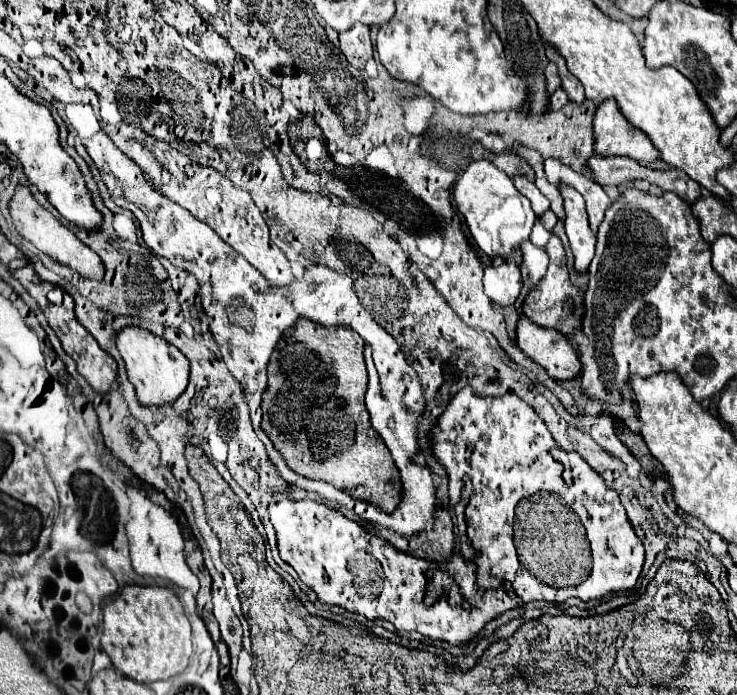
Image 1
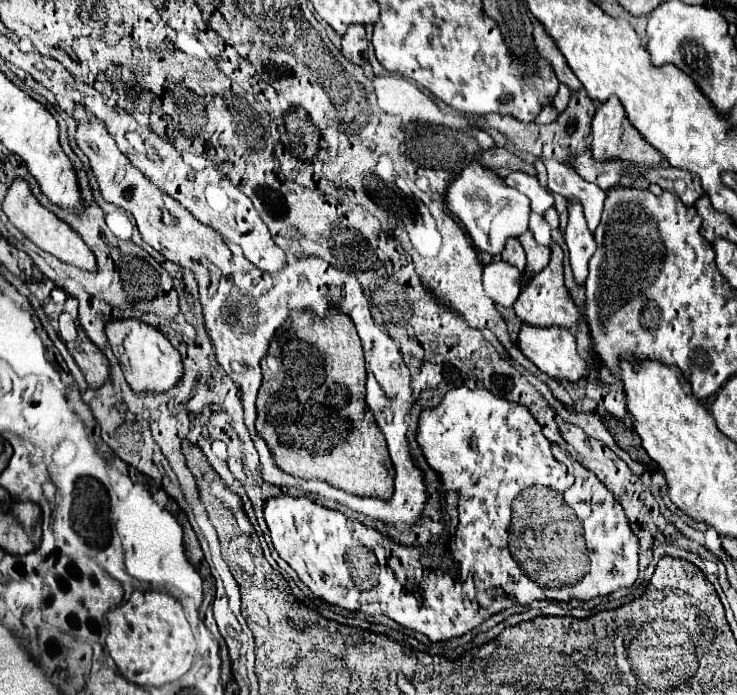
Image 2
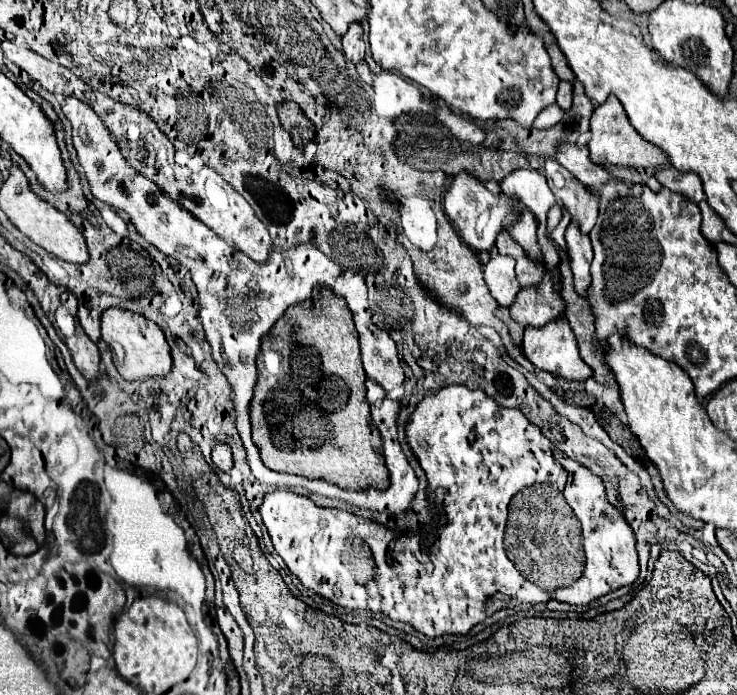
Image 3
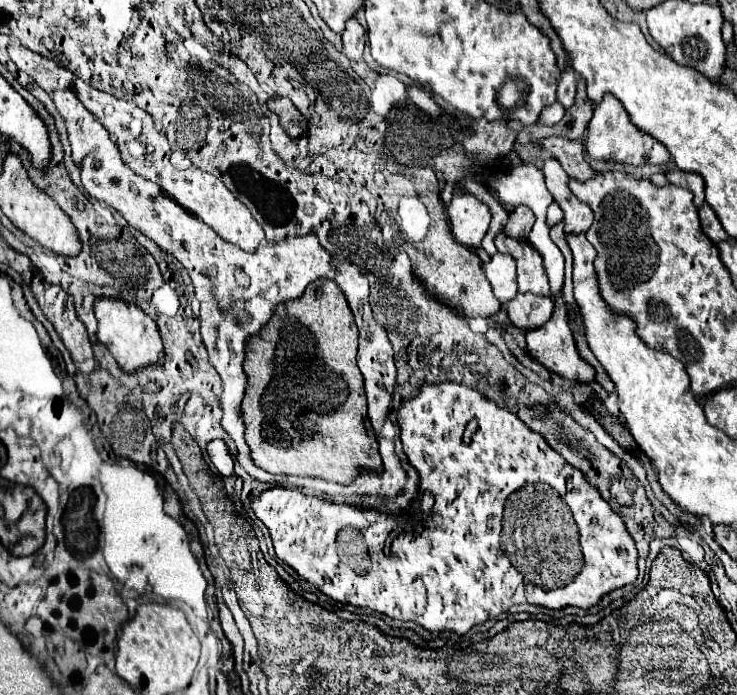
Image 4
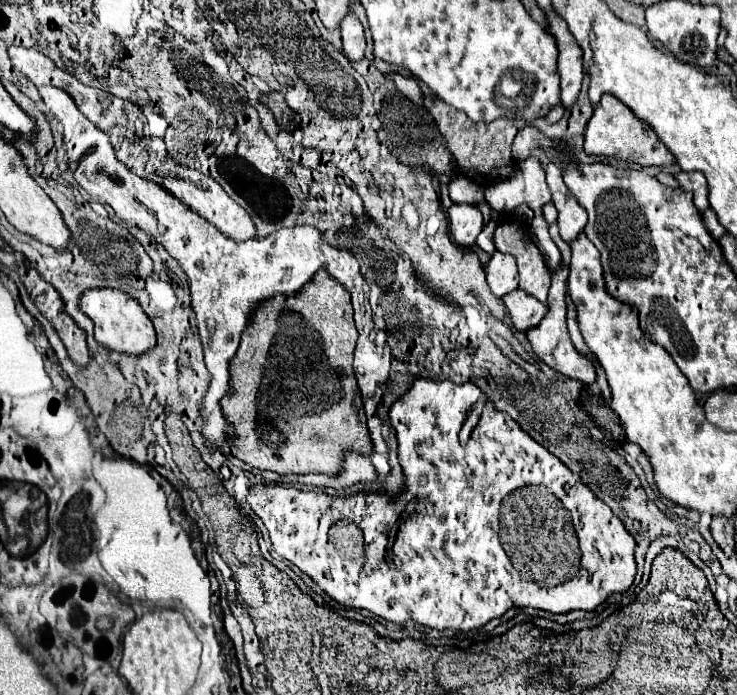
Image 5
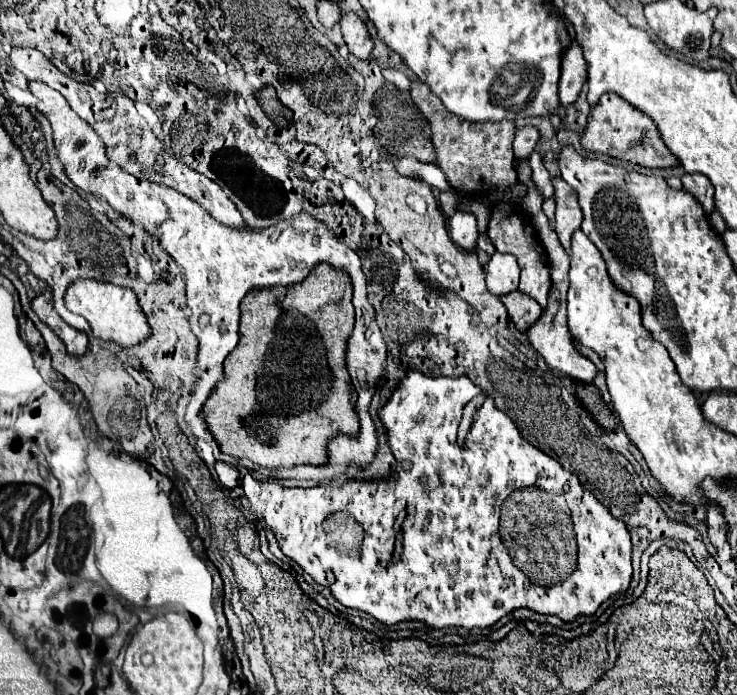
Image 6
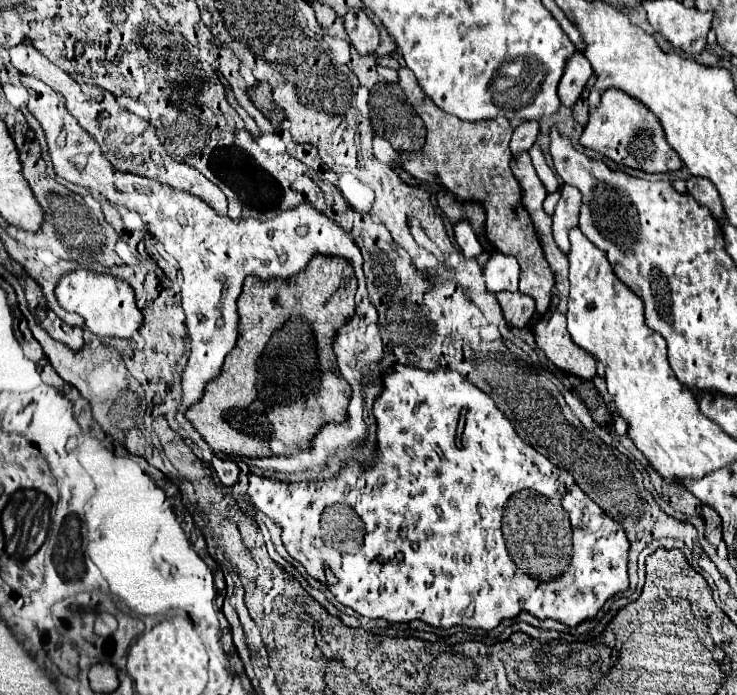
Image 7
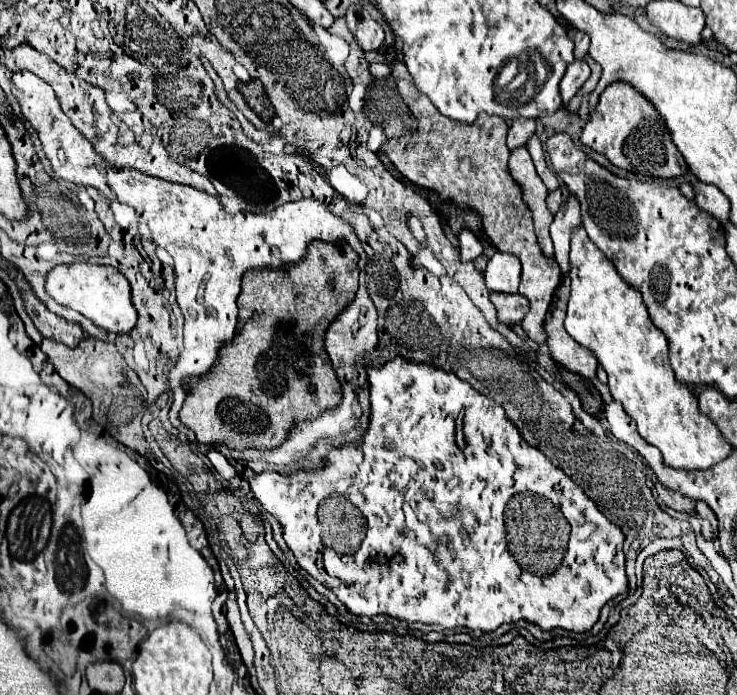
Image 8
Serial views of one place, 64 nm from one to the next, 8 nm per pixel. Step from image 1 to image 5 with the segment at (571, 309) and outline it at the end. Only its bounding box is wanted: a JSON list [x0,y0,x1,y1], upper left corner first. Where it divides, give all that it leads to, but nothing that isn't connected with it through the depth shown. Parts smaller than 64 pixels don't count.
[502,290,548,332]

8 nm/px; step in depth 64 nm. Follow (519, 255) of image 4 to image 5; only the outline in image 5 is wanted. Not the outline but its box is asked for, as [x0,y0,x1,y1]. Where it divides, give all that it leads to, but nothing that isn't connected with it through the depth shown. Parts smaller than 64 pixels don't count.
[494,214,550,302]

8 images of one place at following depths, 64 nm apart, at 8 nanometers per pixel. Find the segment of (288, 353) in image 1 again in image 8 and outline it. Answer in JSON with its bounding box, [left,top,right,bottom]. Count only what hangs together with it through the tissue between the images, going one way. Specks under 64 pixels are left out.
[180,242,358,450]

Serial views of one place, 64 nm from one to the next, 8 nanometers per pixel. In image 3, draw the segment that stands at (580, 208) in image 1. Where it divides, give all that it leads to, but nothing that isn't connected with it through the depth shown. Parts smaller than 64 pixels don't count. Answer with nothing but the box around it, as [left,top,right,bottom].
[566,222,592,296]

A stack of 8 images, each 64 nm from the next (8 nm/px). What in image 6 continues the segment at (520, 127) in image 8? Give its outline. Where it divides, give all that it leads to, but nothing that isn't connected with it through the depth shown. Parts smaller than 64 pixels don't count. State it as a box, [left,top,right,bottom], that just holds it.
[514,126,540,160]

